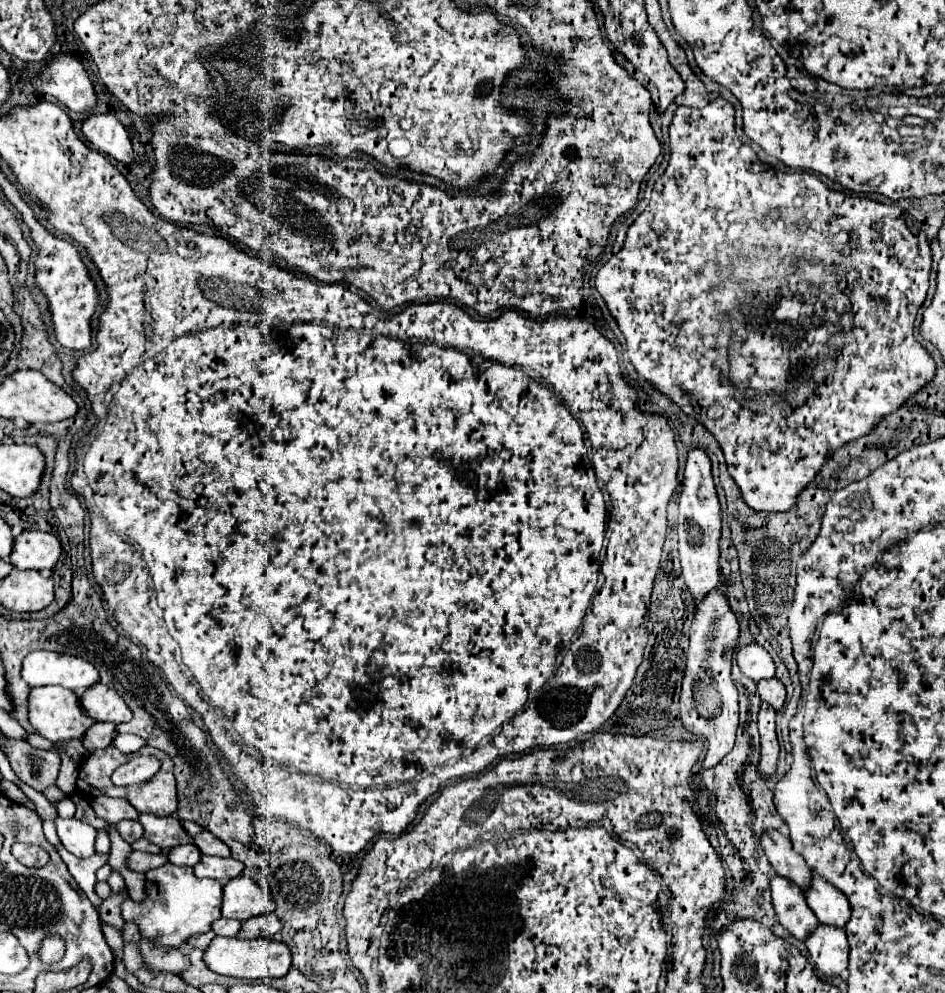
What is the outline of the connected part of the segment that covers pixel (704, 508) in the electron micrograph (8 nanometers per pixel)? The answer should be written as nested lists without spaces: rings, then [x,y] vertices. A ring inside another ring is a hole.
[[[691,447],[687,453],[685,479],[679,497],[679,557],[681,557],[683,579],[695,601],[699,601],[717,587],[719,535],[721,535],[721,517],[719,517],[717,491],[711,477],[711,461],[701,447]]]

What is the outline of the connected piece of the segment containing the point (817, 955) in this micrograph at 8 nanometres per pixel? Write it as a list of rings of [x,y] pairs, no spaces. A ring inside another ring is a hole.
[[[819,925],[805,941],[815,967],[827,975],[845,975],[849,967],[849,943],[843,929]]]

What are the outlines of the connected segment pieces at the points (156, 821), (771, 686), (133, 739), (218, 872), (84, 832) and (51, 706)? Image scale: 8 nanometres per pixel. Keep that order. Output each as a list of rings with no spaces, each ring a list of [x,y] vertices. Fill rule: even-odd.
[[[141,813],[139,823],[145,829],[145,837],[151,843],[159,845],[161,849],[171,849],[171,847],[181,845],[181,843],[191,843],[189,835],[185,833],[185,829],[181,827],[181,821],[175,815],[157,817],[157,815]]]
[[[769,679],[769,681],[759,681],[757,683],[757,693],[761,695],[763,701],[773,705],[775,711],[779,711],[785,703],[785,685],[779,679]]]
[[[117,735],[113,739],[113,747],[117,747],[125,755],[137,753],[143,745],[145,745],[145,741],[141,737],[137,737],[137,735]]]
[[[203,855],[201,861],[193,869],[195,869],[197,877],[211,877],[211,879],[217,879],[221,883],[227,883],[229,879],[241,875],[243,867],[245,865],[241,861],[235,861],[231,857],[223,859],[223,857],[207,857],[207,855]]]
[[[59,815],[53,819],[53,823],[61,843],[69,853],[81,859],[91,857],[95,853],[95,837],[97,837],[95,827],[85,825],[83,821],[77,819],[63,819]]]
[[[33,687],[29,691],[29,721],[39,735],[49,741],[67,741],[67,739],[81,739],[83,733],[95,723],[91,717],[85,717],[79,699],[73,691],[65,687]]]

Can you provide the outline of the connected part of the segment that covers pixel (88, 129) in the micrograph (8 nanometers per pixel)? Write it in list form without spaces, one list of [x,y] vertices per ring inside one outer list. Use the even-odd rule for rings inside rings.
[[[105,113],[89,115],[83,121],[81,131],[83,131],[85,139],[97,151],[107,153],[121,163],[131,163],[133,161],[133,149],[131,149],[129,135],[127,135],[125,127],[121,125],[121,121],[115,119],[113,115],[105,115]]]

